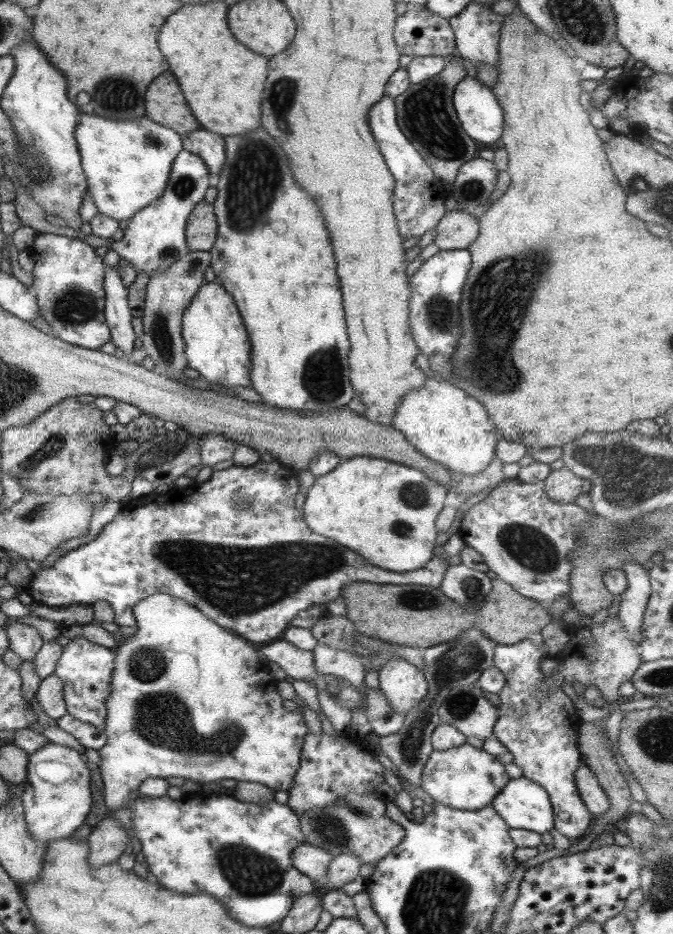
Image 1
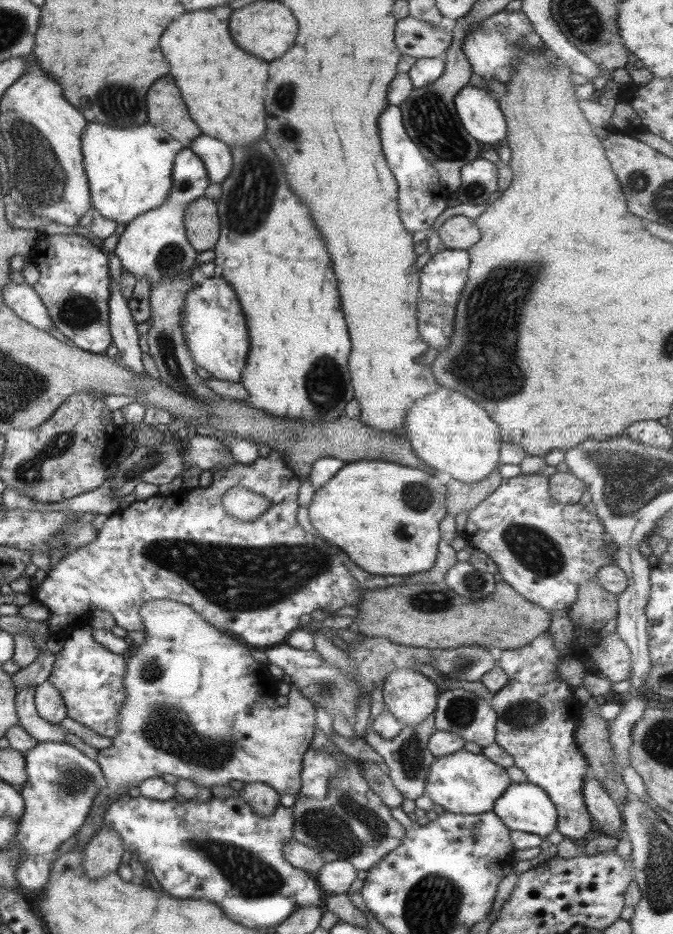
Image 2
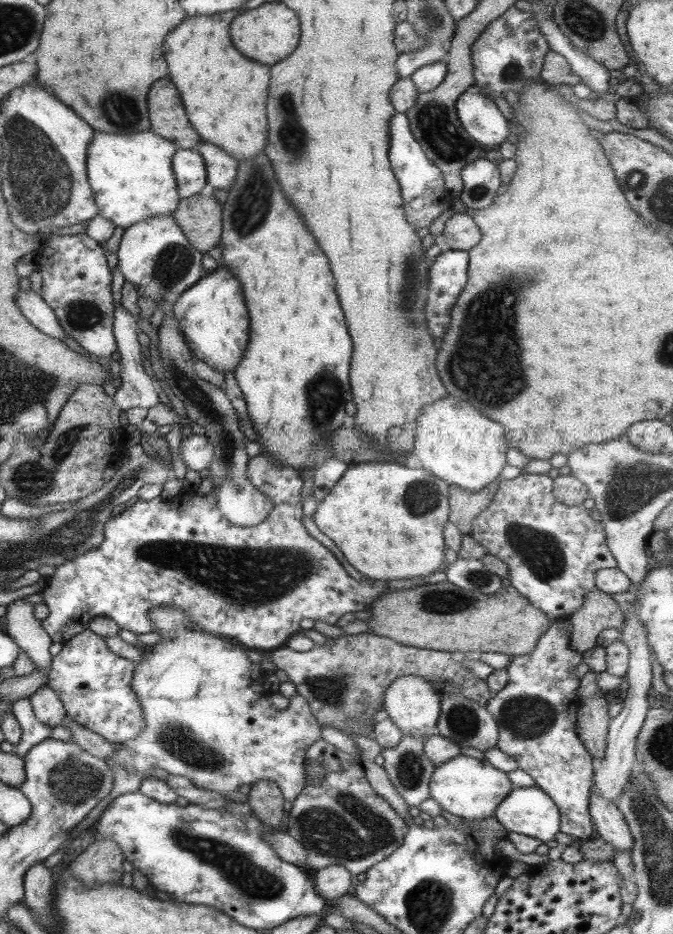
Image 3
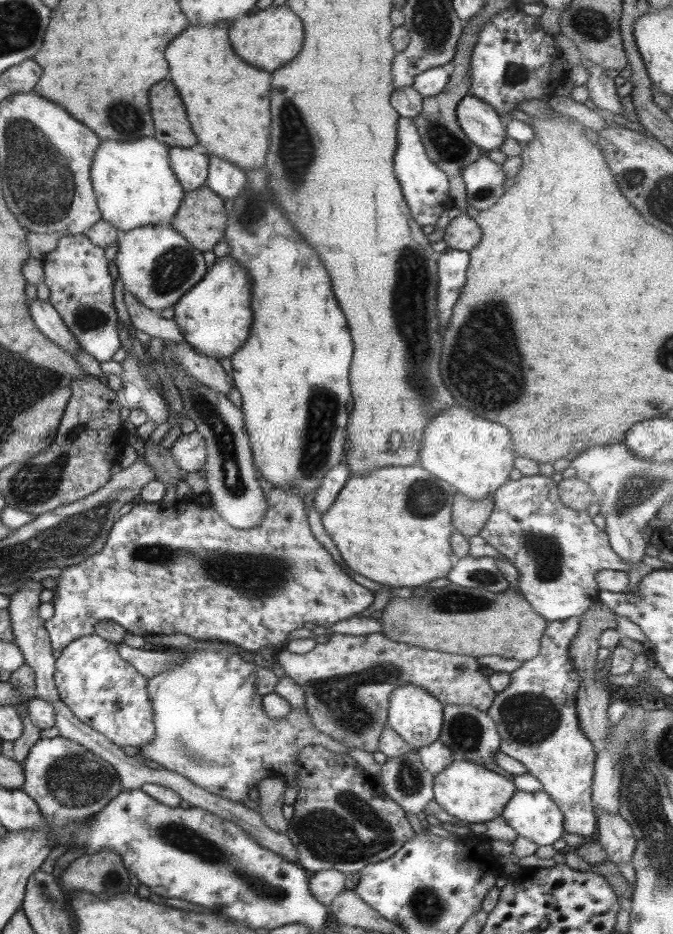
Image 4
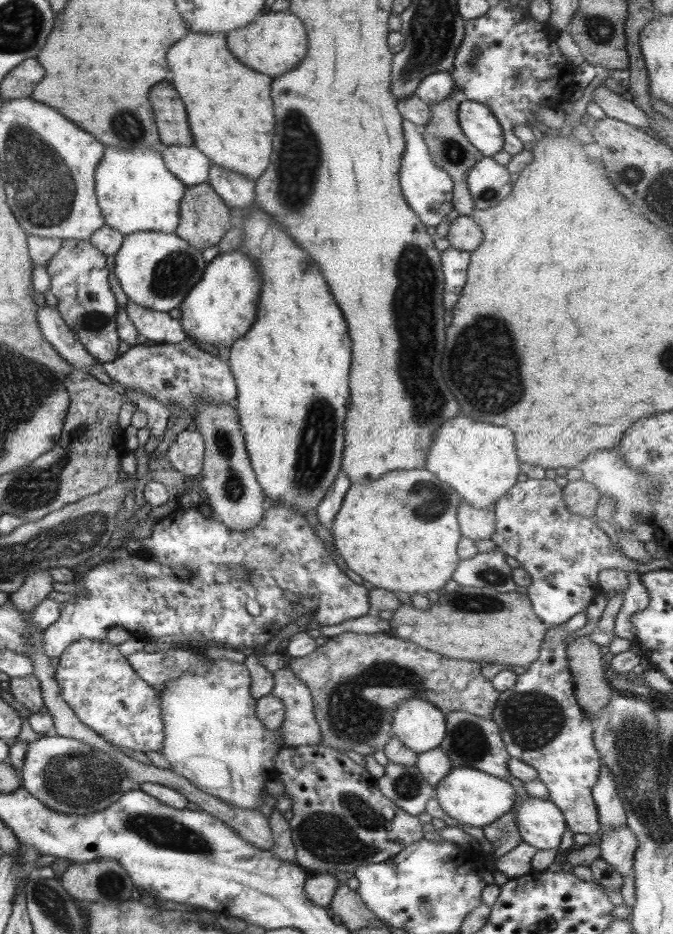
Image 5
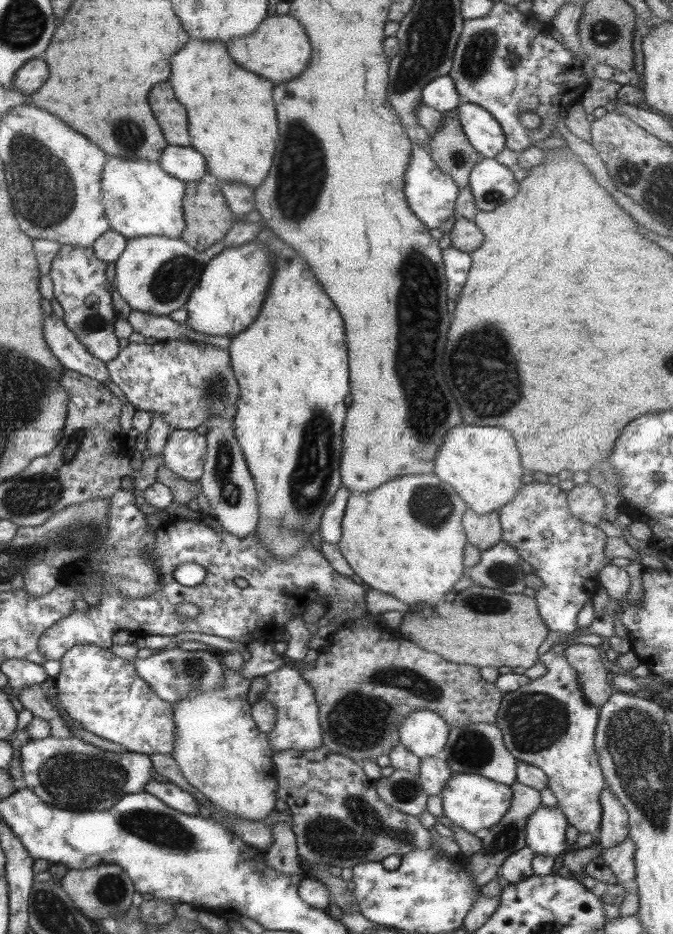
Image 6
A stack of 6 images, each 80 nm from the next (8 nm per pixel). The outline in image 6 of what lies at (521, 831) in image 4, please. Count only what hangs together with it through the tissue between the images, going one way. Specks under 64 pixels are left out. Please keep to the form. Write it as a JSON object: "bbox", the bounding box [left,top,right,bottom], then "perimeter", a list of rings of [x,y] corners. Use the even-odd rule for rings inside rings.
{"bbox":[524,806,567,858],"perimeter":[[[536,806],[525,821],[524,841],[535,855],[543,854],[555,858],[565,846],[567,821],[558,807]]]}

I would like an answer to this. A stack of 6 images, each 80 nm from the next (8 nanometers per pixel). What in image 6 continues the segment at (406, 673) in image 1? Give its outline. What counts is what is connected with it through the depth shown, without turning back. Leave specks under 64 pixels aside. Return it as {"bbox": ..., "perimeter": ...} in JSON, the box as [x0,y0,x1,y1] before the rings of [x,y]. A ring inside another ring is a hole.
{"bbox":[397,711,448,758],"perimeter":[[[409,711],[397,727],[398,742],[417,758],[439,756],[448,735],[448,726],[436,712]]]}

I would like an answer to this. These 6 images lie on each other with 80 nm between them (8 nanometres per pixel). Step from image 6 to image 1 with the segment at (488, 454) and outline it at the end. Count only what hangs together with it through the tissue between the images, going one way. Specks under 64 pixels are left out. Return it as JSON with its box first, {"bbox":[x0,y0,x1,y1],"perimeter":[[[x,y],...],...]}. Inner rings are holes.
{"bbox":[390,378,499,477],"perimeter":[[[437,378],[425,379],[425,382],[418,389],[407,391],[399,399],[391,417],[390,425],[401,432],[409,445],[419,451],[421,456],[425,456],[427,460],[449,469],[454,477],[457,474],[473,476],[473,474],[479,474],[481,470],[485,469],[485,466],[489,466],[489,462],[495,456],[495,443],[499,439],[484,406],[477,402],[476,398],[469,396],[453,383],[437,380]]]}

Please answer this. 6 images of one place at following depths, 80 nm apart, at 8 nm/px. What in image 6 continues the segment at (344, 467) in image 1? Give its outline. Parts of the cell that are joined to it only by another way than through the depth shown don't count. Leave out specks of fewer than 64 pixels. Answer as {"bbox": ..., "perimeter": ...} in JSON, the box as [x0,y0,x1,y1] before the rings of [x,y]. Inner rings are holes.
{"bbox":[336,472,466,608],"perimeter":[[[429,472],[429,474],[409,474],[409,476],[399,476],[399,478],[393,478],[389,482],[383,482],[383,484],[373,487],[370,491],[353,491],[349,493],[346,500],[345,512],[343,512],[343,518],[340,522],[340,537],[336,542],[340,553],[346,560],[346,563],[350,566],[350,569],[358,576],[363,584],[366,584],[373,590],[384,592],[393,598],[397,598],[399,602],[408,605],[415,605],[418,602],[425,602],[429,604],[431,608],[434,608],[435,604],[440,600],[444,600],[451,595],[451,588],[460,579],[463,578],[462,570],[464,569],[462,561],[463,545],[466,542],[466,536],[461,524],[461,516],[465,514],[464,502],[461,497],[449,486],[445,485],[445,482],[440,482],[435,474]]]}

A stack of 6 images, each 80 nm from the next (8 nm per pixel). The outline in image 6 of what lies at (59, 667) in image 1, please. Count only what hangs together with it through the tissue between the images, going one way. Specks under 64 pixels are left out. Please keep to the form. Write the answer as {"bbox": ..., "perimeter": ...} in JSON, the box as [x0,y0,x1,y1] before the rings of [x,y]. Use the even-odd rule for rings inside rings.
{"bbox":[54,644,174,754],"perimeter":[[[76,644],[62,654],[62,661],[54,679],[56,695],[66,714],[82,724],[83,730],[123,746],[127,752],[137,754],[166,754],[173,748],[174,728],[172,706],[161,700],[151,687],[137,676],[133,659],[127,660],[111,653],[109,647]]]}

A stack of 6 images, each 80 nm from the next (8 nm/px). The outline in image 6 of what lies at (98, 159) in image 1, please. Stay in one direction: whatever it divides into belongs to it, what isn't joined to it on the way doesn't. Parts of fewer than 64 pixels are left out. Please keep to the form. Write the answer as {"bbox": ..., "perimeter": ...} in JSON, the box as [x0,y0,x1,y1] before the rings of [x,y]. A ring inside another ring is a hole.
{"bbox":[99,156,185,240],"perimeter":[[[114,156],[106,157],[99,180],[100,201],[103,205],[105,218],[108,220],[109,229],[118,232],[126,240],[141,238],[141,236],[181,238],[180,234],[184,229],[181,201],[184,195],[185,183],[169,176],[157,161]]]}

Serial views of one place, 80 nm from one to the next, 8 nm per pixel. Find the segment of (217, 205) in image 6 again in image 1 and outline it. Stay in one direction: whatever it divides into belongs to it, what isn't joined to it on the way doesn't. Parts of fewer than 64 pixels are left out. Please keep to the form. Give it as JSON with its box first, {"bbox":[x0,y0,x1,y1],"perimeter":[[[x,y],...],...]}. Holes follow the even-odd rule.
{"bbox":[184,202,216,252],"perimeter":[[[198,202],[187,217],[184,237],[189,251],[208,252],[216,237],[216,220],[211,203]]]}

